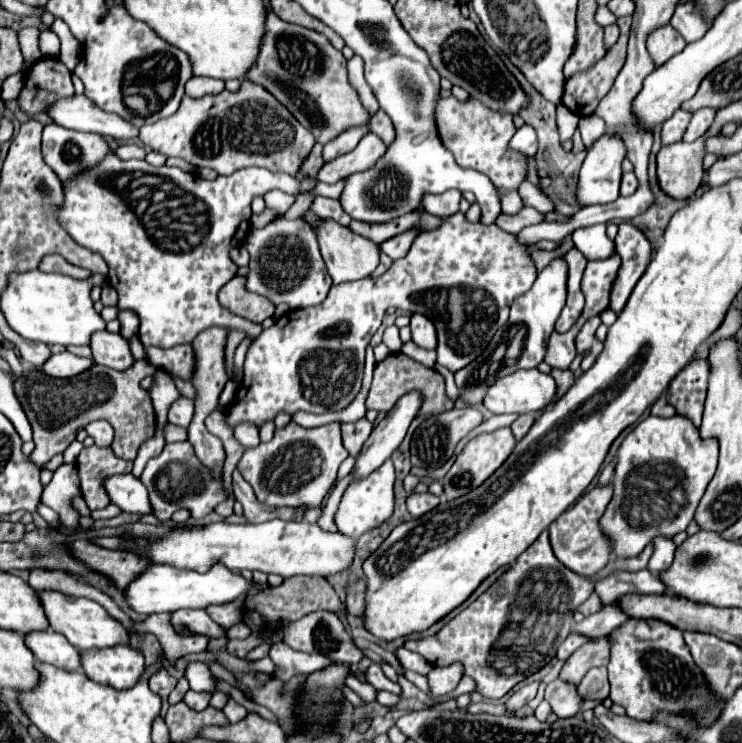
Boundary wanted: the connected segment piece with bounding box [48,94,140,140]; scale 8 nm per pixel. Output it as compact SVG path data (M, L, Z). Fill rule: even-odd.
M78 94L58 100L48 110L48 116L52 116L52 120L64 128L96 132L116 140L132 140L132 138L138 138L138 132L140 132L138 128L132 128L128 120L120 120L120 116L96 108L92 100Z

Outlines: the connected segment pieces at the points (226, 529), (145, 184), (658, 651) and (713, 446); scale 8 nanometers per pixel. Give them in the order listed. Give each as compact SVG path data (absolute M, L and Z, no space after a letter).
M270 520L262 524L212 522L204 528L174 530L162 538L156 538L142 554L150 556L154 564L170 564L176 568L190 568L198 572L206 572L212 564L222 562L230 570L260 570L266 574L280 574L282 578L298 574L326 578L352 566L356 556L356 544L356 540L340 532L326 532L318 524L310 524L306 520Z
M110 154L98 166L64 184L66 200L60 210L60 220L80 246L98 252L106 260L110 268L108 284L118 292L118 308L138 314L140 340L144 346L172 348L176 344L190 344L202 330L212 326L242 330L248 338L258 338L262 326L222 308L216 294L238 272L230 250L245 243L254 196L264 196L274 188L298 194L300 178L266 168L244 168L228 176L218 176L216 180L204 180L180 168L154 168L146 160L120 160L116 154Z
M628 618L624 624L616 626L608 634L610 642L610 700L626 708L626 714L636 720L652 720L654 712L690 712L696 716L698 726L710 726L722 712L722 704L708 692L708 684L704 682L702 672L694 664L688 646L684 644L682 632L668 622L652 620L652 618Z
M676 414L672 418L648 416L642 420L620 444L616 456L616 470L612 478L614 496L600 518L600 528L612 544L612 552L618 558L632 558L638 556L648 542L656 536L674 538L678 532L684 532L694 518L694 512L706 492L708 482L716 472L718 462L718 444L716 438L702 440L700 430L692 424L692 420Z

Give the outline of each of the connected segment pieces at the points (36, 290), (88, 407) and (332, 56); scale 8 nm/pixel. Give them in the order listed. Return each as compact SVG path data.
M40 270L10 274L10 284L2 294L2 312L20 336L48 346L88 346L92 332L106 330L106 322L90 298L90 280L74 280L64 274L46 274Z
M138 360L132 368L118 372L112 368L104 368L100 364L94 364L86 372L74 376L74 378L50 378L40 370L24 372L20 378L16 378L16 396L28 414L28 420L34 430L34 442L36 448L30 454L32 464L42 468L52 456L64 452L68 444L76 438L76 432L84 428L92 420L108 420L114 430L114 446L116 456L124 460L134 460L138 454L138 448L142 442L154 436L156 432L156 416L154 406L148 390L140 388L140 382L146 376L152 376L156 372L156 366L148 364L148 360Z
M274 12L268 14L260 56L246 78L268 88L268 92L272 92L284 106L288 106L296 120L308 128L320 144L338 138L348 128L370 124L372 114L366 112L358 92L348 84L344 54L336 50L320 32L288 24Z

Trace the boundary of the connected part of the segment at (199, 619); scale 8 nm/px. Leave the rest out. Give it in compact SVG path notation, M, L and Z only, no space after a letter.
M180 610L172 614L172 624L176 630L180 630L180 626L186 626L188 630L196 632L196 634L206 634L212 638L220 638L224 636L224 628L216 622L210 620L210 616L206 614L206 610Z

